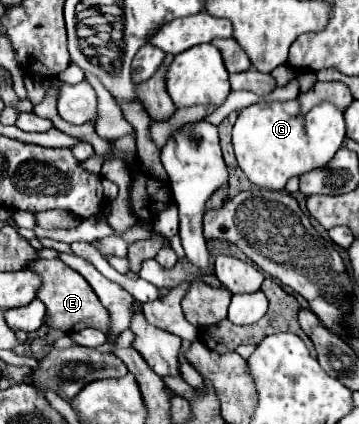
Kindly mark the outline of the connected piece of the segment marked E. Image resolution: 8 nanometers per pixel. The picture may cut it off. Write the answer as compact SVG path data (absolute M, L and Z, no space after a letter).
M37 259L33 265L29 265L29 269L41 277L41 289L37 289L37 297L47 307L51 329L59 329L63 333L75 333L85 327L93 327L103 333L109 331L107 309L101 305L101 301L97 301L97 295L93 289L89 289L87 281L79 273L73 273L73 269L59 259Z

